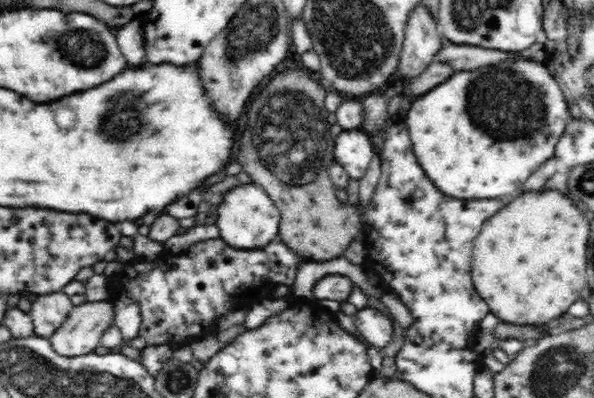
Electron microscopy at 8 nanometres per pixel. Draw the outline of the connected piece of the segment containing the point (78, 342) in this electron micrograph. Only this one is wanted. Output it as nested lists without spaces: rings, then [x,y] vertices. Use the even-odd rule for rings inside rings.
[[[111,299],[79,305],[74,307],[63,325],[51,335],[50,345],[63,357],[96,352],[100,349],[101,337],[111,321],[114,321]]]

